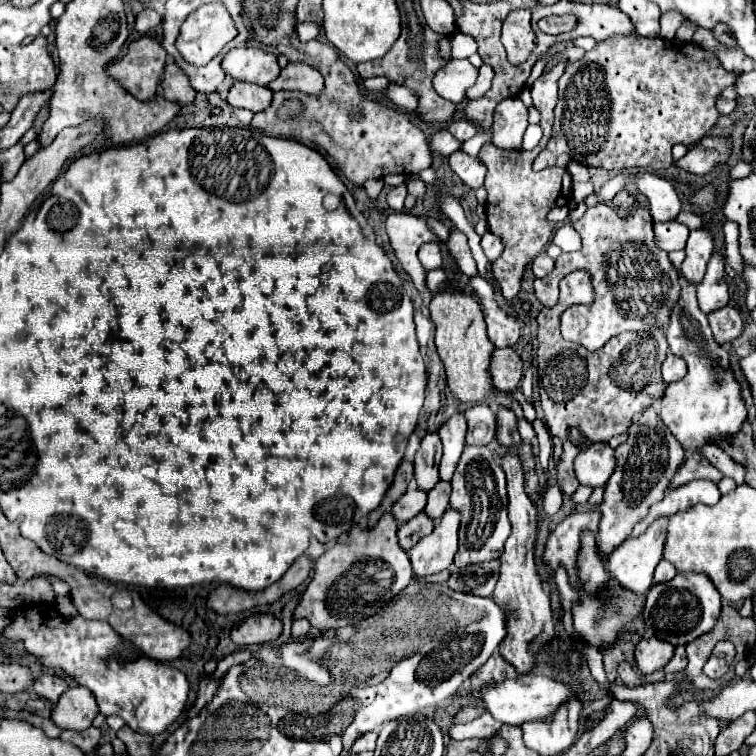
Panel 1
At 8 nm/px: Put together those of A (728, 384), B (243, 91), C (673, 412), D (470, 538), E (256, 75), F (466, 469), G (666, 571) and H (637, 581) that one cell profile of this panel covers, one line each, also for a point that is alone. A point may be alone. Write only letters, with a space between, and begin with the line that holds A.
A C
B
D F
E
G
H

